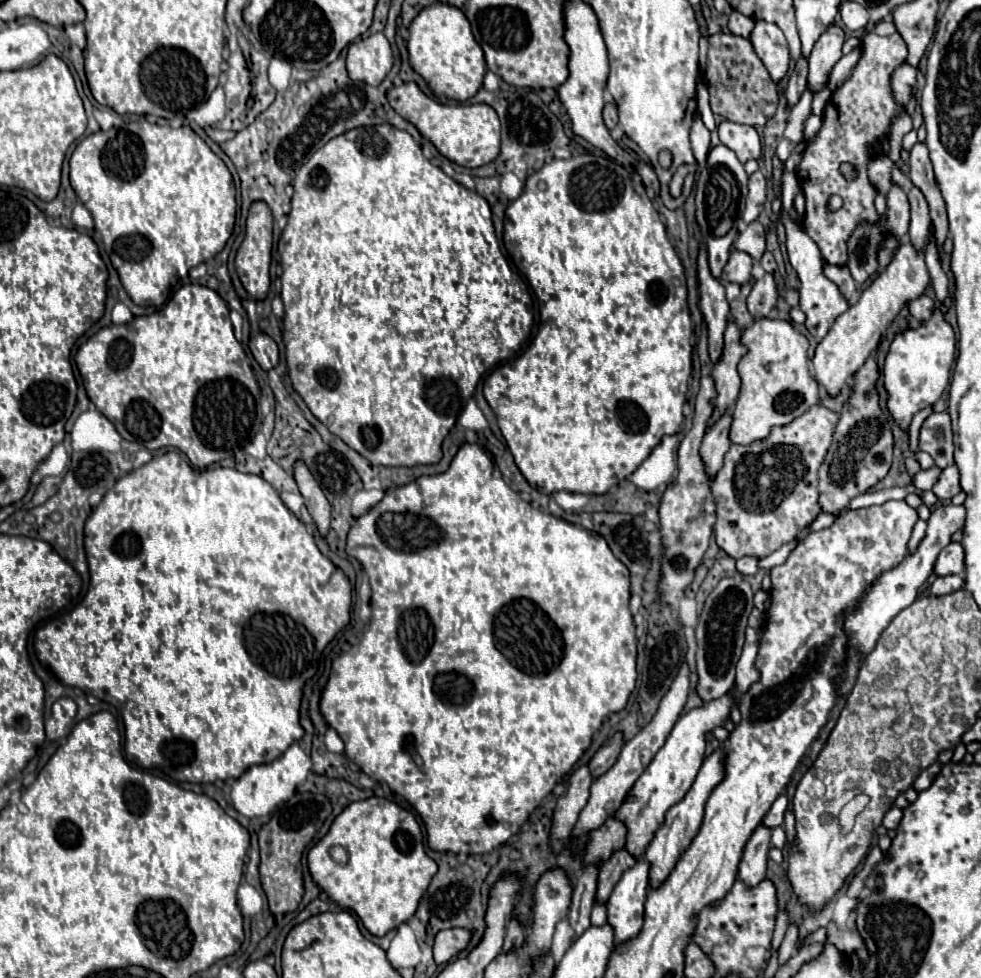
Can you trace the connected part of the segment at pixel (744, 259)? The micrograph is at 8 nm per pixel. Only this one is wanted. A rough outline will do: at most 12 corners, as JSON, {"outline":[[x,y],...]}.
{"outline":[[733,250],[723,268],[721,280],[745,284],[751,278],[753,260]]}

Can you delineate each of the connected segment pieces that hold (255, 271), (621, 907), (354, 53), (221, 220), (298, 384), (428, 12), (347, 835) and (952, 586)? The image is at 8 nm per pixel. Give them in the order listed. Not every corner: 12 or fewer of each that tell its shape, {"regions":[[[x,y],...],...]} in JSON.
{"regions":[[[251,204],[235,270],[249,296],[269,290],[273,216]],[[649,864],[627,870],[607,900],[615,946],[643,926]],[[383,32],[355,40],[347,74],[379,86],[393,66]],[[189,128],[81,140],[69,180],[129,298],[163,306],[235,224]],[[405,130],[293,180],[295,392],[437,464],[529,340],[491,208]],[[459,8],[409,24],[411,68],[435,96],[471,98],[487,72]],[[351,802],[307,852],[373,936],[415,914],[437,864],[415,816]],[[941,576],[933,580],[931,594],[957,592],[963,588],[961,576]]]}

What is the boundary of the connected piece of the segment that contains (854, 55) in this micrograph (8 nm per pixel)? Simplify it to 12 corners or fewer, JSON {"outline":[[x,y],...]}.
{"outline":[[859,48],[833,66],[827,88],[835,92],[851,76]]}

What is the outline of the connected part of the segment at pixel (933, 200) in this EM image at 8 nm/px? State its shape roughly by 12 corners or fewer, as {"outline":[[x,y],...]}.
{"outline":[[925,142],[911,148],[909,178],[927,198],[941,248],[949,232]]}

